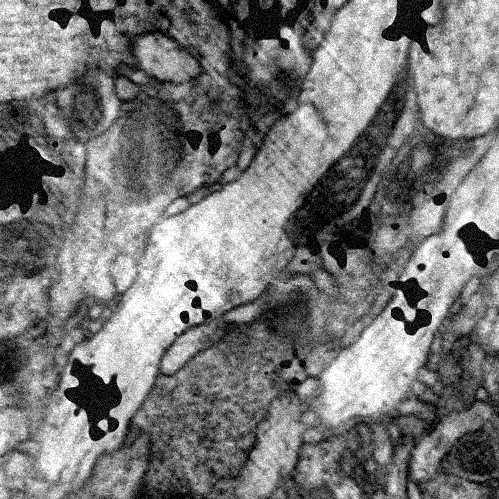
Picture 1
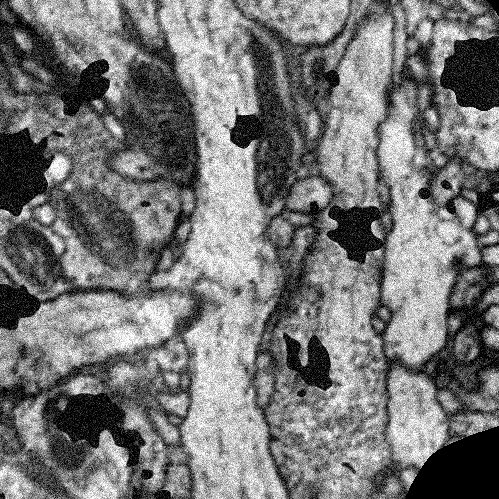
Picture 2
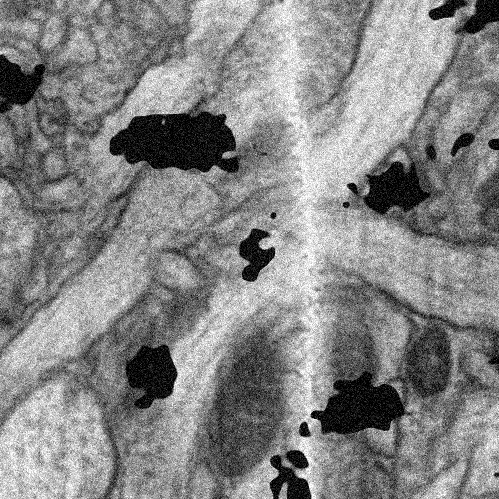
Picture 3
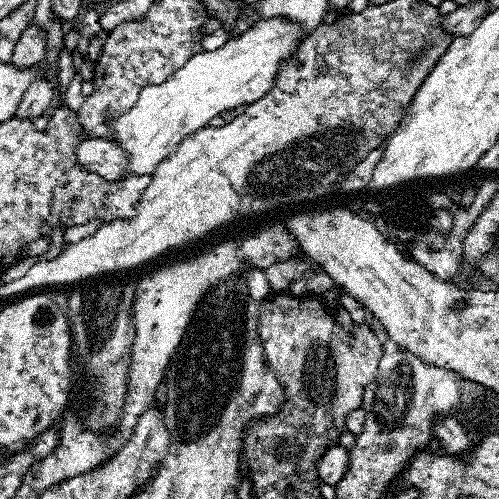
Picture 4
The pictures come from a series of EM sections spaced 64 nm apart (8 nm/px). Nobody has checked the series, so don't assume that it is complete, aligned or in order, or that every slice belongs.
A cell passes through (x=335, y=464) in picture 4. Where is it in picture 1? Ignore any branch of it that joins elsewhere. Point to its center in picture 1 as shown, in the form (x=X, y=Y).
(x=159, y=54)

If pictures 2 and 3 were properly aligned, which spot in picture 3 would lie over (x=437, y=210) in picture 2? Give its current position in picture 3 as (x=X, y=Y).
(x=76, y=181)

